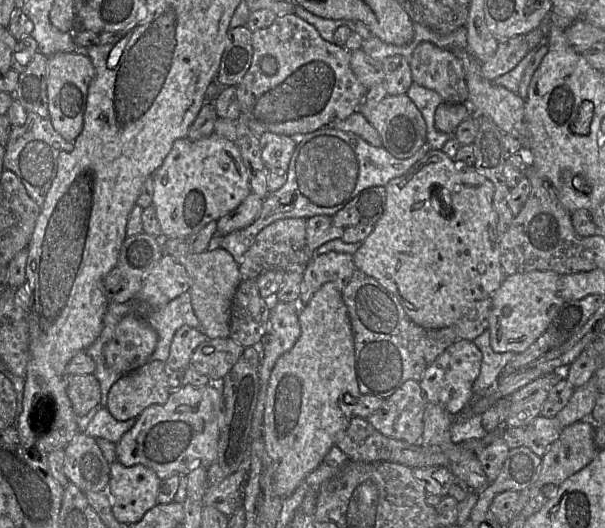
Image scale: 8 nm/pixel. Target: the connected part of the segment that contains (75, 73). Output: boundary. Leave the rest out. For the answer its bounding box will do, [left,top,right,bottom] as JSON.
[46,52,94,141]

